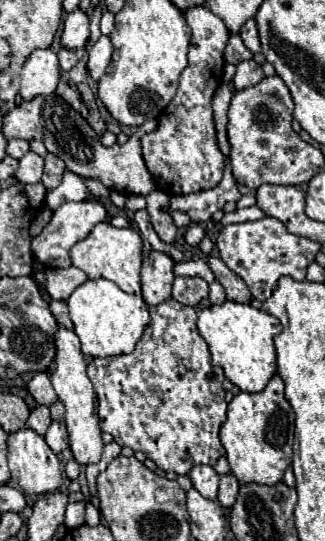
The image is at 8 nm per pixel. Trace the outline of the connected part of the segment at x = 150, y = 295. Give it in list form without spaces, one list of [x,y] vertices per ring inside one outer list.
[[[149,252],[143,258],[141,266],[141,284],[143,284],[143,300],[149,306],[161,304],[171,298],[171,286],[175,280],[173,274],[175,260],[165,252]]]

